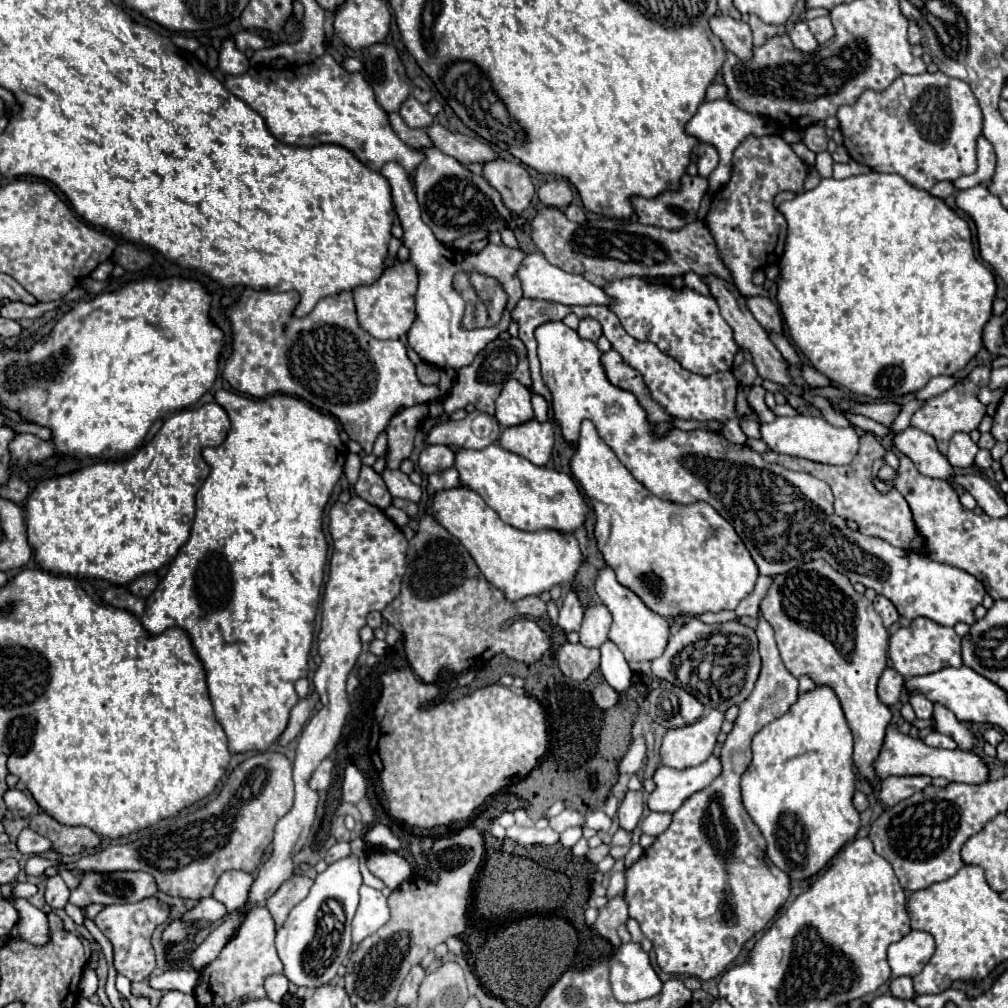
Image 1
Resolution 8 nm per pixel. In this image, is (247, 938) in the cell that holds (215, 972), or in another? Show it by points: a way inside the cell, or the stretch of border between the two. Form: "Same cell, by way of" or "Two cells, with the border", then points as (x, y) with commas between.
Same cell, by way of (234, 959)

